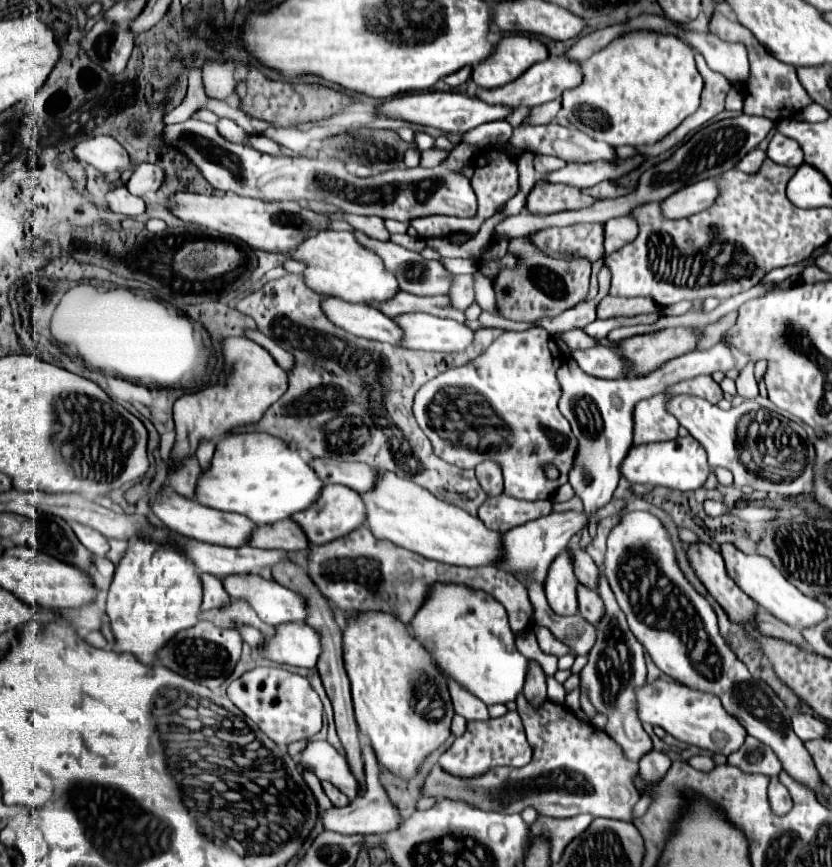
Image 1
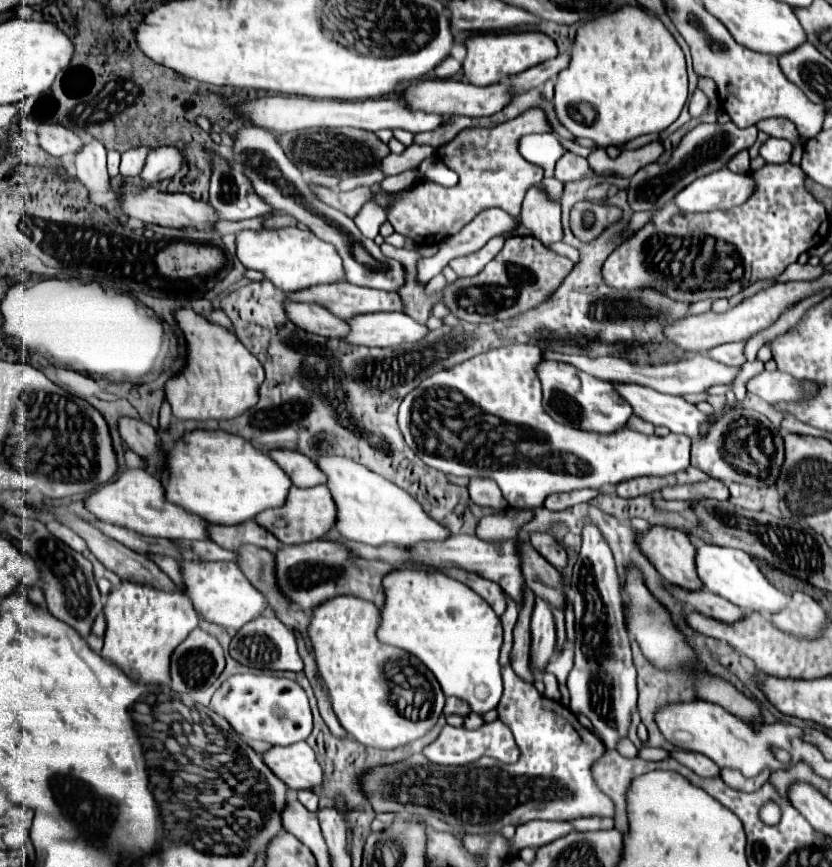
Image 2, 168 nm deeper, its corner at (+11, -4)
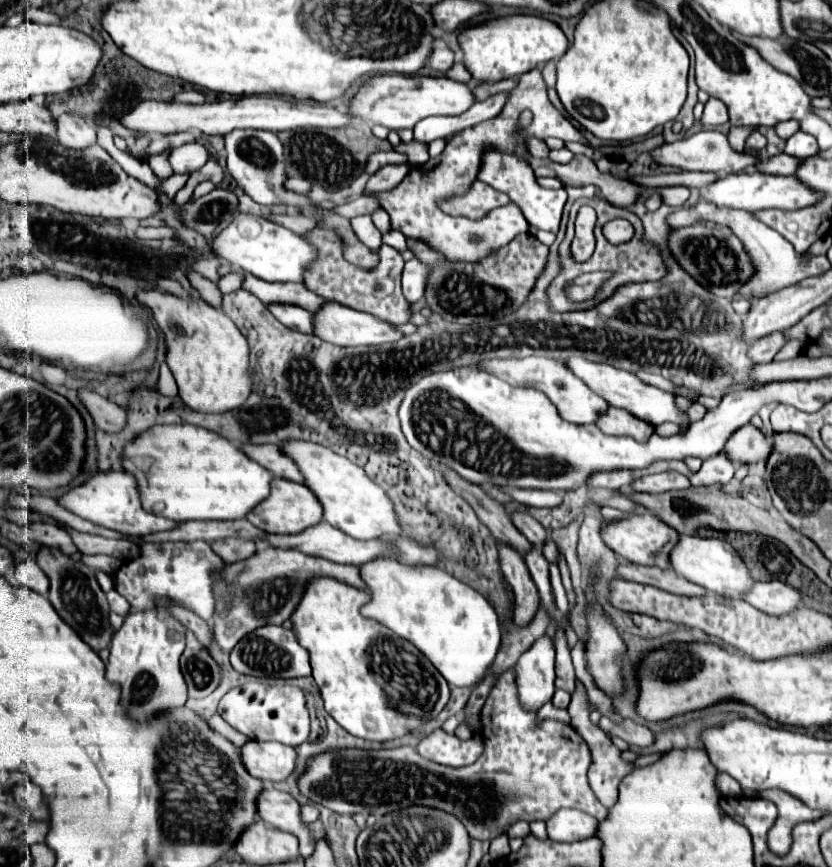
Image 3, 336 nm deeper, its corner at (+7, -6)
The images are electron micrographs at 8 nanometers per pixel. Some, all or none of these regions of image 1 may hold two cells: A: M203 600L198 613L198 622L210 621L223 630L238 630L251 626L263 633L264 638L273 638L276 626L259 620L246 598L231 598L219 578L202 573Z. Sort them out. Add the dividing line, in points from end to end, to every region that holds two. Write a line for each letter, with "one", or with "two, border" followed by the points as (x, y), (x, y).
A: two, border (232, 598), (224, 605), (200, 610)

